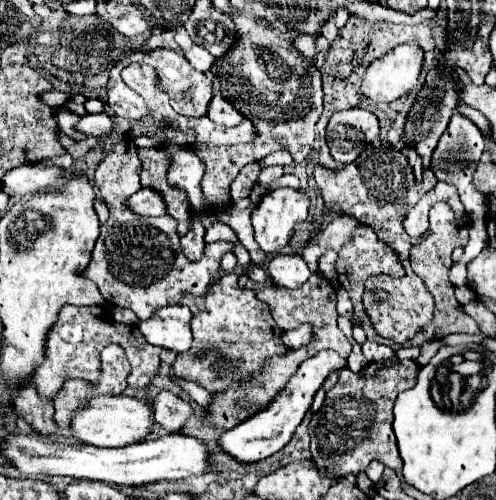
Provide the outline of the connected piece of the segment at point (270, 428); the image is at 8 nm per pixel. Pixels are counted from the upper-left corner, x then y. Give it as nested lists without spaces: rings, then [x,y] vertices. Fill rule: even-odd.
[[[318,352],[312,358],[308,358],[306,362],[302,362],[298,372],[290,378],[288,386],[274,398],[274,402],[268,406],[268,410],[262,410],[262,414],[248,418],[246,422],[234,426],[234,430],[228,430],[220,436],[220,440],[218,440],[220,450],[240,464],[260,462],[260,460],[276,454],[278,450],[282,450],[290,442],[290,438],[292,438],[296,426],[302,422],[304,414],[310,410],[314,394],[320,390],[322,382],[332,372],[340,372],[342,368],[346,368],[346,360],[336,352]]]

